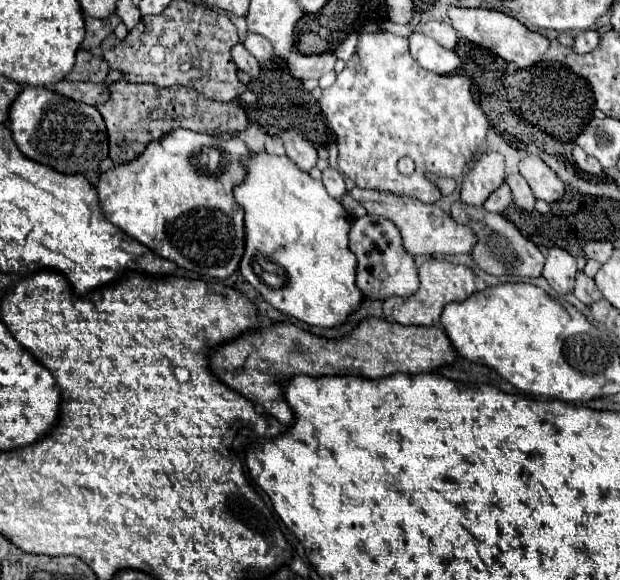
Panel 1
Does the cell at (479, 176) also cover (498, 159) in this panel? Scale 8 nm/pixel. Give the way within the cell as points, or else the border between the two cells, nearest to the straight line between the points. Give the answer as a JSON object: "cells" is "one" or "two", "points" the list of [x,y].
{"cells":"one","points":[[482,176]]}

